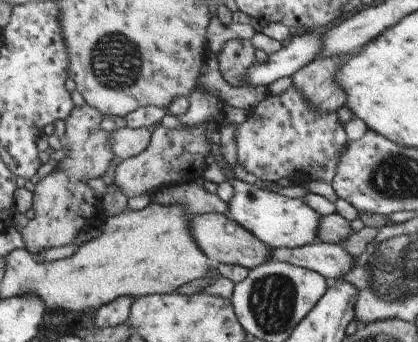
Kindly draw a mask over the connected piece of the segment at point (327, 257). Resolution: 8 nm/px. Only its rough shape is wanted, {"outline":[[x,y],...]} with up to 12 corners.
{"outline":[[341,244],[272,248],[271,260],[335,280],[354,257]]}

